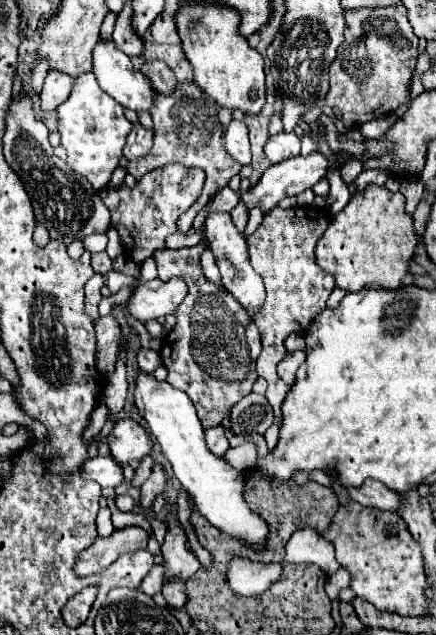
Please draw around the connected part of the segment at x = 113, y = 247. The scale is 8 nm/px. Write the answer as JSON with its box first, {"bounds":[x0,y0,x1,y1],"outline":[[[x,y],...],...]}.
{"bounds":[106,228,124,260],"outline":[[[110,228],[108,232],[106,232],[106,236],[108,236],[108,248],[106,248],[106,252],[108,252],[108,256],[112,258],[112,260],[116,260],[116,256],[120,256],[124,250],[122,250],[122,244],[120,244],[120,238],[118,238],[118,232],[114,230],[114,228]]]}

